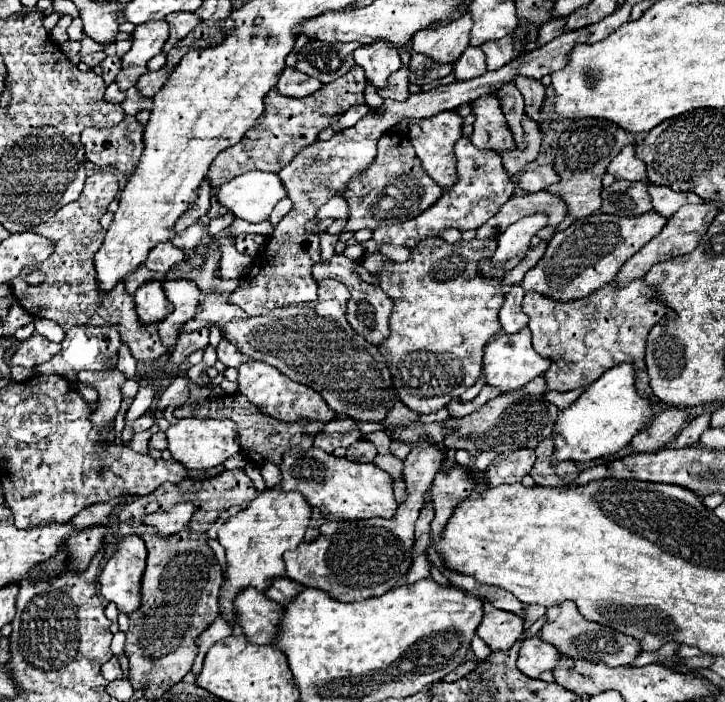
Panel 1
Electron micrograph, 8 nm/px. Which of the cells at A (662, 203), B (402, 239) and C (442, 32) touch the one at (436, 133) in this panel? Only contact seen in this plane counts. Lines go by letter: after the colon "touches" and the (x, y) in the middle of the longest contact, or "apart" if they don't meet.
A: apart
B: touches (456, 165)
C: apart

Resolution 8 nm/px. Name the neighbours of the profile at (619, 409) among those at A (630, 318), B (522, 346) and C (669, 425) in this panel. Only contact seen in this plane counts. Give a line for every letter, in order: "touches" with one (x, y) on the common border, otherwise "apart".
A: touches (634, 380)
B: apart
C: touches (642, 428)

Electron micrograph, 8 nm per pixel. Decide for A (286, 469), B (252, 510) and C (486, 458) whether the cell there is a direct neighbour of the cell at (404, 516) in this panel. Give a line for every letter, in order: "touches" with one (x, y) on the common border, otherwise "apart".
A: touches (365, 518)
B: touches (286, 552)
C: apart

